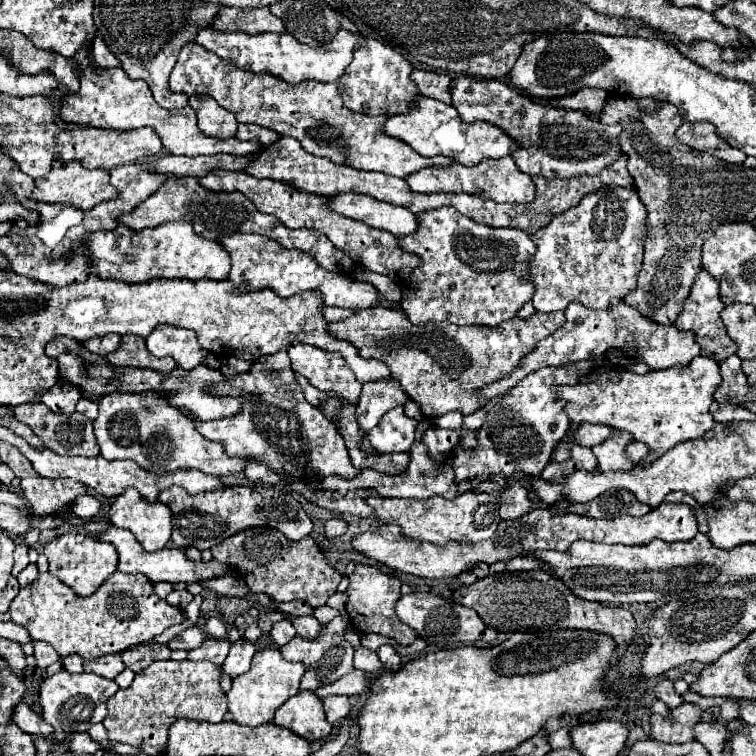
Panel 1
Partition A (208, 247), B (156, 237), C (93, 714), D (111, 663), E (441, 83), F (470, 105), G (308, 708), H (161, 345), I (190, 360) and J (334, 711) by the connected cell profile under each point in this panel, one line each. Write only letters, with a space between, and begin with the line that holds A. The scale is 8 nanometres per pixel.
A B
C
D
E
F
G
H I
J

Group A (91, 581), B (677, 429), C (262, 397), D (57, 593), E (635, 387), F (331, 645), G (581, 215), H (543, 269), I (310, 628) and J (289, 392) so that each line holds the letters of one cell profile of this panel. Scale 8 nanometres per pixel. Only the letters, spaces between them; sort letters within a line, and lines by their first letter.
A
B E
C J
D
F
G H
I

